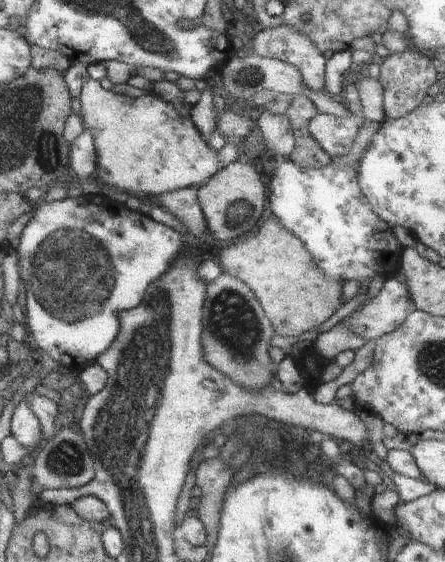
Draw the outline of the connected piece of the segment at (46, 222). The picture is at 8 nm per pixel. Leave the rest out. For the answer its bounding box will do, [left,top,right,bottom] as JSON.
[17,193,187,372]

